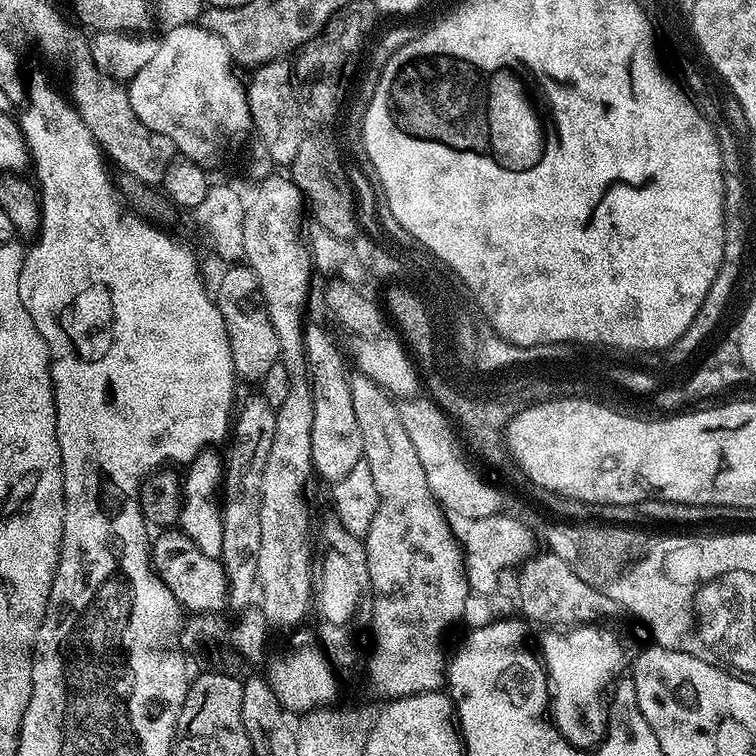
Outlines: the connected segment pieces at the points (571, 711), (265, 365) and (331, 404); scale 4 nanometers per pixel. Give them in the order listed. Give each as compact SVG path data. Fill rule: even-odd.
M594 623L549 629L542 638L542 662L552 689L552 720L574 747L597 747L607 735L608 710L614 679L622 673L624 650L617 634Z
M244 262L233 263L224 269L226 269L225 272L220 276L220 285L214 288L214 299L218 310L222 314L222 318L226 322L228 341L232 351L232 361L236 367L236 375L241 381L256 380L258 382L263 379L266 370L270 370L270 366L274 366L280 360L278 334L270 322L268 311L264 309L264 297L260 295L260 283L254 274L254 270Z
M320 324L303 325L304 360L308 364L306 373L312 389L314 430L312 431L312 466L315 475L327 482L346 478L354 466L361 463L364 455L362 430L358 430L358 418L354 418L354 398L350 398L349 369L344 369L344 360L336 349L327 330Z

